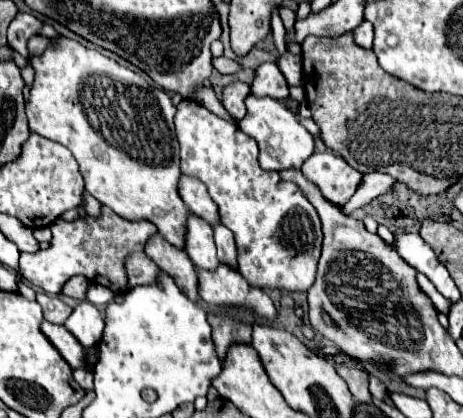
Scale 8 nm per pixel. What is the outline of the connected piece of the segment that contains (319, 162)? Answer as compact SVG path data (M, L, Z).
M333 152L313 154L301 166L301 172L305 174L305 178L309 178L313 184L321 188L323 196L329 202L337 206L343 206L349 202L351 194L355 192L361 180L361 174Z

